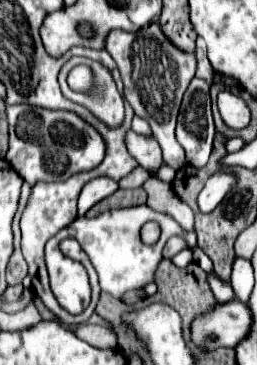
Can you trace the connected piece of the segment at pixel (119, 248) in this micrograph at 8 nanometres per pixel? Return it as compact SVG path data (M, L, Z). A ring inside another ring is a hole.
M134 206L134 208L120 208L120 210L108 210L98 214L96 218L86 218L80 216L76 218L70 228L66 227L58 232L60 242L66 238L74 236L82 250L88 254L90 262L94 264L98 278L100 278L100 288L102 292L112 294L114 298L120 298L124 292L134 290L134 288L144 288L146 284L154 282L154 274L158 264L162 262L162 248L166 244L166 240L171 236L182 236L186 242L188 249L192 248L197 243L195 232L186 233L178 226L174 218L160 214L156 210L152 210L150 206ZM146 222L158 222L162 228L160 240L156 244L144 244L140 238L140 230Z

